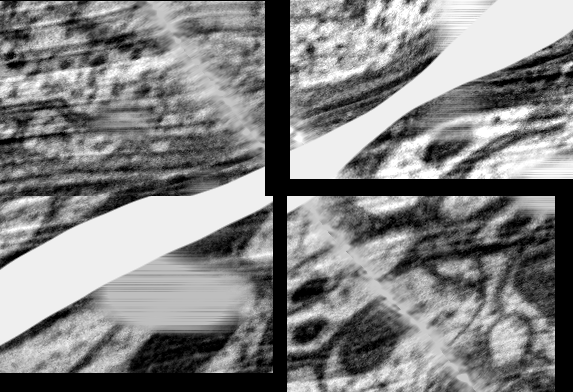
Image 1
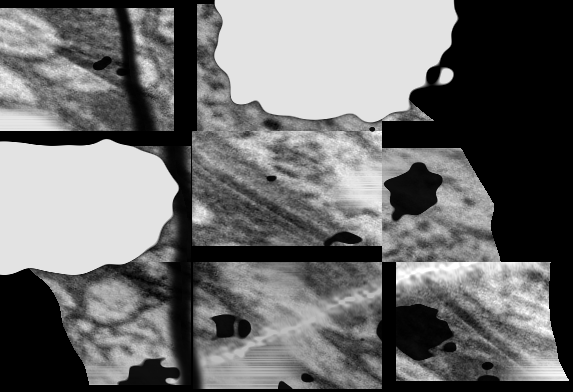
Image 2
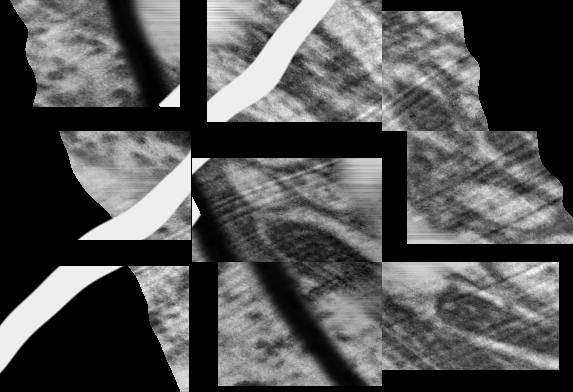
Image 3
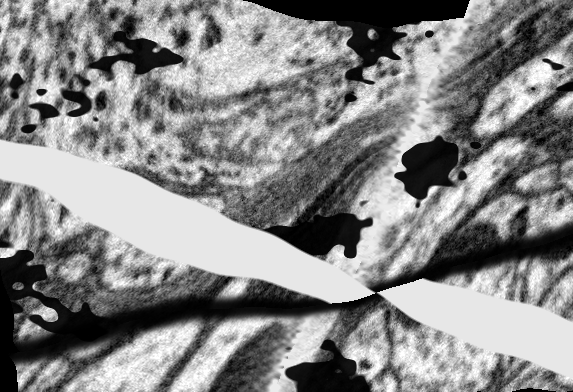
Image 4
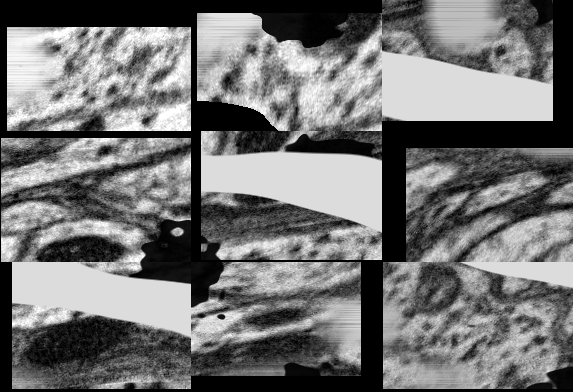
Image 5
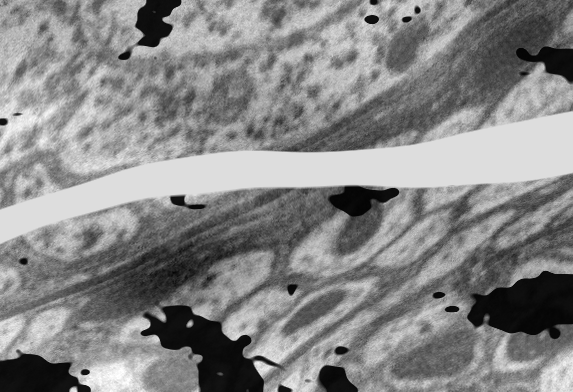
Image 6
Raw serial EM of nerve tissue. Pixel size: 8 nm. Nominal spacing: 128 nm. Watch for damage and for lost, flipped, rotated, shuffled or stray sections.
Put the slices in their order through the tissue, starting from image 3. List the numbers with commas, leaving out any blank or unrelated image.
3, 5, 6, 2, 1, 4

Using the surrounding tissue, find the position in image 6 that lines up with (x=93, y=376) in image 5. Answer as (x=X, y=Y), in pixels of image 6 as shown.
(x=466, y=48)

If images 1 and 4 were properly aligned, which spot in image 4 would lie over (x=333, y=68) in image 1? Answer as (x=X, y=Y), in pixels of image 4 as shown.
(x=378, y=101)

